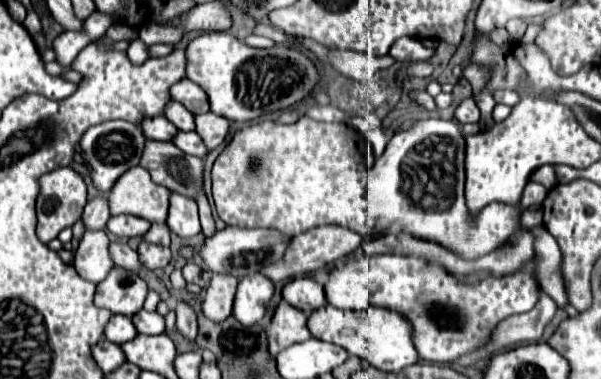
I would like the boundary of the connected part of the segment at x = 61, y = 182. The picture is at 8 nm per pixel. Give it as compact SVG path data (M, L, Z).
M59 167L51 173L45 173L39 179L39 197L35 203L37 233L41 233L41 241L49 243L51 239L55 239L59 235L61 229L71 227L81 217L83 207L85 207L85 199L87 199L85 181L71 167Z

